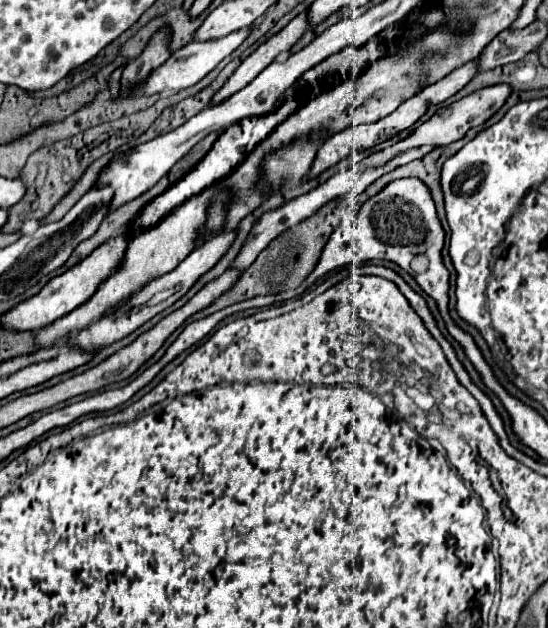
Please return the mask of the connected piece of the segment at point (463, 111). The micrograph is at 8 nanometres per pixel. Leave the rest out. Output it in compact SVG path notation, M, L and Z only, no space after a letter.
M497 84L497 86L489 86L489 88L481 88L481 90L475 90L473 94L453 102L451 106L445 106L445 108L439 108L427 122L423 122L419 128L415 128L407 138L399 140L397 144L381 150L381 152L373 152L369 154L367 158L359 160L355 164L357 170L367 170L367 168L377 168L377 166L383 166L387 162L391 162L397 154L405 152L405 150L411 150L411 148L419 148L419 146L447 146L459 138L465 136L465 132L473 126L479 126L483 124L487 118L491 118L501 106L503 102L507 100L507 96L511 94L511 88L507 84Z

